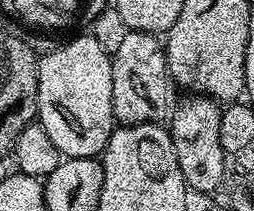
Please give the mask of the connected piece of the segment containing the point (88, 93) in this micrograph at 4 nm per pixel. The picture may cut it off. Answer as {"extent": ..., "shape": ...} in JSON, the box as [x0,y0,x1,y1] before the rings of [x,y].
{"extent":[36,35,115,157],"shape":[[[92,35],[77,37],[38,60],[36,120],[65,157],[97,157],[105,152],[115,128],[111,103],[111,57],[99,47],[99,43],[95,43]]]}

